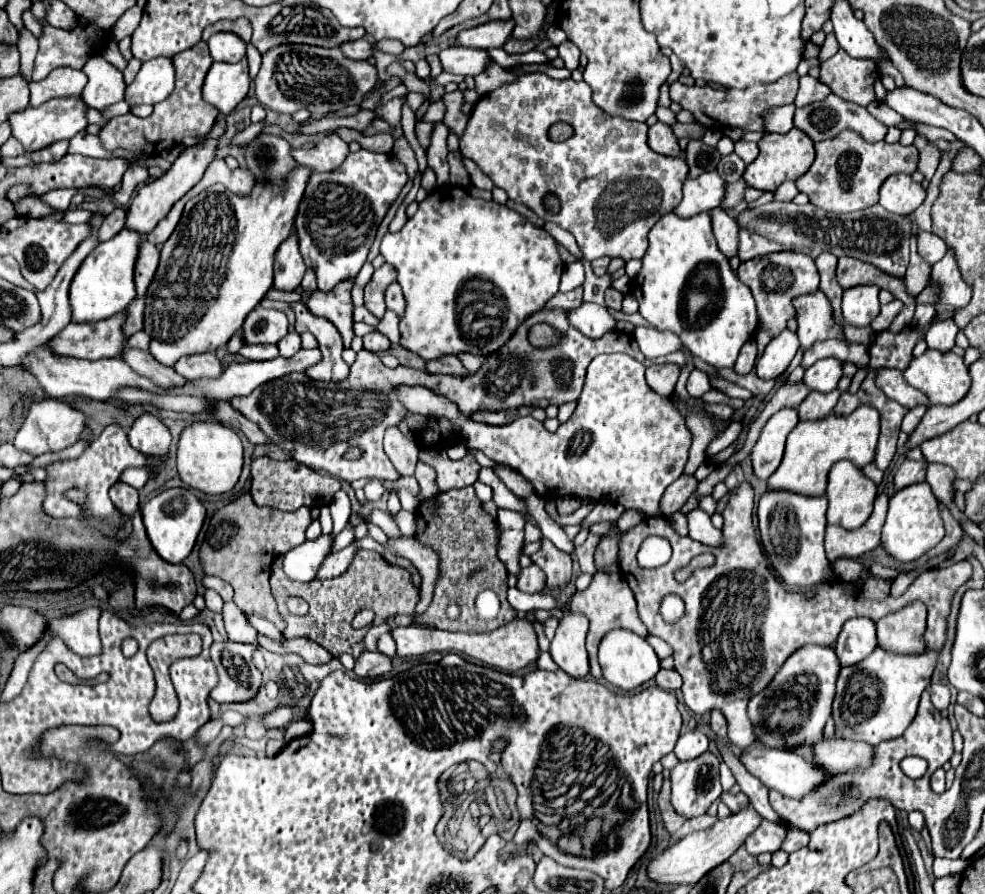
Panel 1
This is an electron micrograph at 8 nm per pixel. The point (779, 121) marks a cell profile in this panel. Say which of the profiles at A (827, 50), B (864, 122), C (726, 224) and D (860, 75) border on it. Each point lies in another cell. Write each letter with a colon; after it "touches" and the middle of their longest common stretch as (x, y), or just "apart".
A: apart
B: touches (793, 116)
C: apart
D: apart

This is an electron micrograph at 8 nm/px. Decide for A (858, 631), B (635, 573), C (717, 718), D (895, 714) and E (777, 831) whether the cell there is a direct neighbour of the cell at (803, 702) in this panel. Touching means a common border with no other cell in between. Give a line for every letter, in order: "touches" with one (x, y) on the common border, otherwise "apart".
A: touches (837, 658)
B: touches (770, 681)
C: apart
D: touches (835, 692)
E: apart

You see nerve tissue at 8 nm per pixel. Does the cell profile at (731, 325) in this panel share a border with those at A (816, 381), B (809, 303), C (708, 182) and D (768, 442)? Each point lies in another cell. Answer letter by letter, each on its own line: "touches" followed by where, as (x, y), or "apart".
A: apart
B: apart
C: touches (688, 217)
D: apart

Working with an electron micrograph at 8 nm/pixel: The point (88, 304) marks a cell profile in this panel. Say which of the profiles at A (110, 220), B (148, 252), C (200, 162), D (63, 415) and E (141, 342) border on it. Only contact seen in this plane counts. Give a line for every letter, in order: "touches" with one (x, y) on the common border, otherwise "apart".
A: touches (113, 236)
B: touches (133, 267)
C: touches (134, 231)
D: apart
E: apart

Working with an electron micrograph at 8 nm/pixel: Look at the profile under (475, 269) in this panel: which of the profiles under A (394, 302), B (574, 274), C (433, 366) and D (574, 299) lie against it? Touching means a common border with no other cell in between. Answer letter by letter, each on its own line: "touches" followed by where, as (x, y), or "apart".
A: touches (404, 298)
B: touches (560, 278)
C: touches (441, 356)
D: touches (549, 299)

